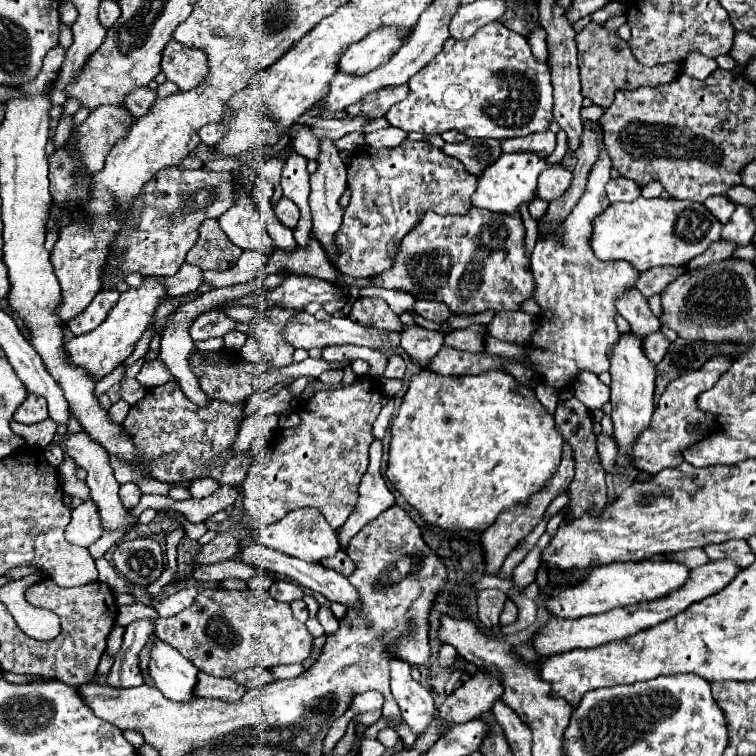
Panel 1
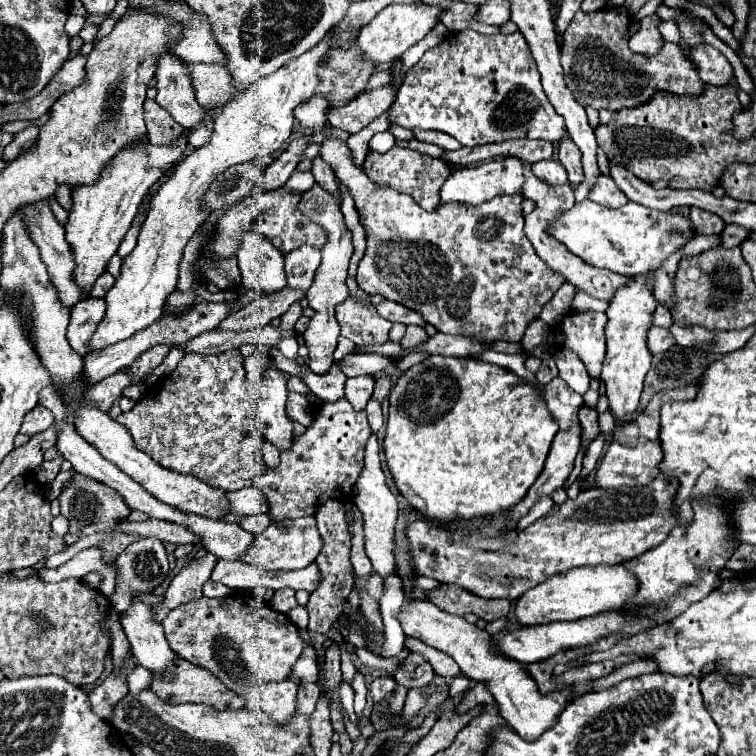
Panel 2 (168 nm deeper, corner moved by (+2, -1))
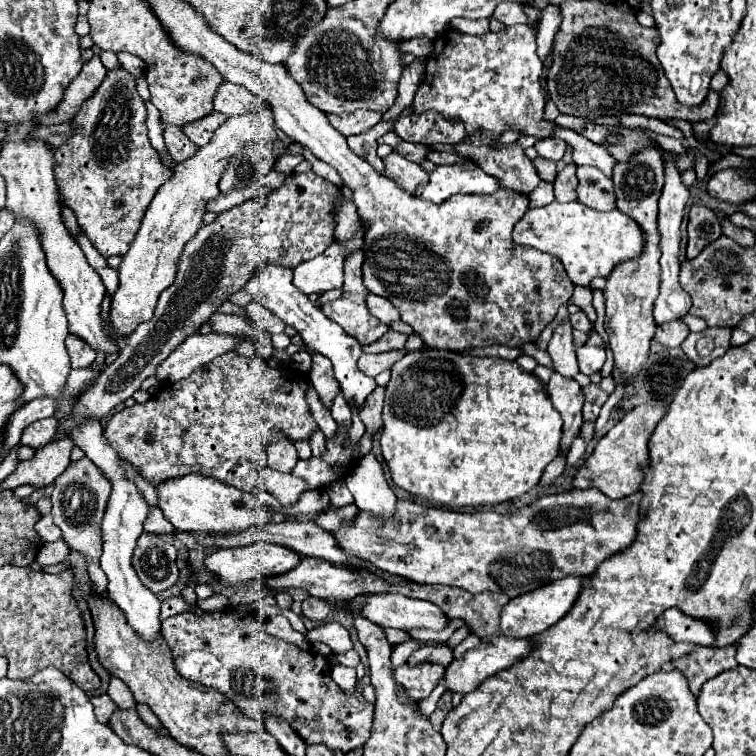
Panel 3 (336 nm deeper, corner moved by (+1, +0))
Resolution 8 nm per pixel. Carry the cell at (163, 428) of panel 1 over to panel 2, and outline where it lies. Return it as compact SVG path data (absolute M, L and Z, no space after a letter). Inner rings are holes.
M224 351L222 355L184 355L170 375L158 379L134 409L120 413L116 421L130 431L136 449L148 453L166 469L194 475L228 493L248 487L266 471L266 463L262 455L262 433L254 423L258 417L258 395L246 385L242 361L240 351Z

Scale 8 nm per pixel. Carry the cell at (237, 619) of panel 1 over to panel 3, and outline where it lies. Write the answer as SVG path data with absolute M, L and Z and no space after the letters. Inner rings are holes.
M213 610L203 614L181 612L163 620L161 634L167 646L171 648L175 668L183 678L223 692L229 700L237 704L241 712L255 718L257 722L263 722L263 716L267 712L281 716L297 730L297 734L307 744L325 744L331 750L341 748L343 752L349 752L367 742L373 724L373 704L369 704L359 692L339 690L339 686L331 680L329 660L323 660L323 656L315 652L303 652L285 640L271 636L265 630L265 622L257 618L255 612L239 610Z

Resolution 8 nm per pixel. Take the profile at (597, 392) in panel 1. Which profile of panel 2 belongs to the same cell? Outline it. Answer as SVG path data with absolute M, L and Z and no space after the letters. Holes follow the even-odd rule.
M556 349L554 353L554 361L558 365L558 375L580 395L584 395L588 391L588 371L584 367L584 363L578 359L578 355L574 355L570 349Z

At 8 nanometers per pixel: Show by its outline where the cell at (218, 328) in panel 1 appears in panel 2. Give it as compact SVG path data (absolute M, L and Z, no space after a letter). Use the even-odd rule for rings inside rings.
M286 287L278 295L266 295L260 299L254 299L244 309L236 311L234 315L228 315L218 327L220 329L232 329L232 331L248 331L258 329L262 325L268 325L272 319L284 315L288 307L296 301L300 301L306 293L302 289Z

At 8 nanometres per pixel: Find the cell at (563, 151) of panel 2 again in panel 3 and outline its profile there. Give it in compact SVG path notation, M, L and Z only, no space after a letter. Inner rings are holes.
M575 162L567 164L567 166L559 172L557 180L553 182L553 186L555 186L555 200L557 200L557 202L573 202L573 200L577 200L575 190L577 190L579 180L575 178L575 170L577 170Z

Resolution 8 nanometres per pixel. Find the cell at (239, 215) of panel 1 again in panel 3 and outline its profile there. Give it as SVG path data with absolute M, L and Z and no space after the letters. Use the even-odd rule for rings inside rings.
M263 264L245 284L245 290L251 294L253 300L257 300L259 304L263 304L265 308L269 308L275 316L279 316L285 324L295 326L297 332L301 334L305 346L325 354L331 362L333 362L333 370L335 370L335 378L345 394L347 400L355 400L357 408L363 406L365 398L375 390L375 380L369 376L361 376L361 372L357 370L357 360L363 354L363 346L359 346L359 342L355 342L355 338L351 338L349 334L343 332L343 328L339 328L335 322L331 322L321 308L317 308L315 302L311 302L305 294L301 294L295 286L293 286L293 270L291 268L283 268L277 264Z

